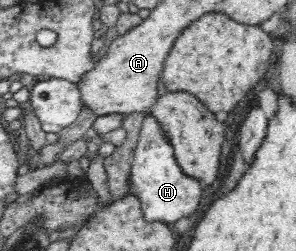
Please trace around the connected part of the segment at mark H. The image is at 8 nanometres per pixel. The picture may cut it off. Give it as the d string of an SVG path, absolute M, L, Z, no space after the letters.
M152 115L146 117L142 124L140 138L133 152L130 172L130 194L140 200L146 222L174 224L198 212L202 200L202 186L196 180L184 175L184 171L174 158L173 148L165 140L160 125Z

